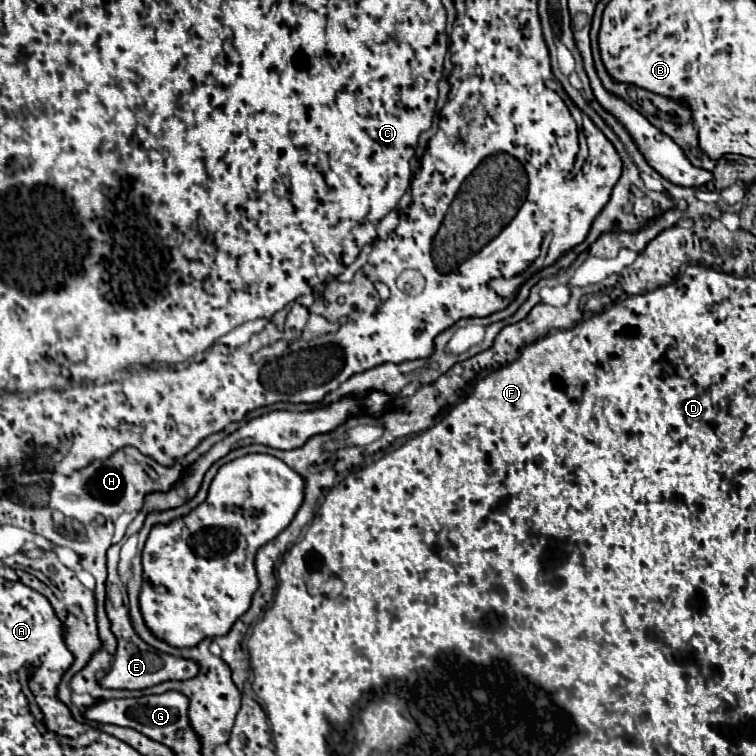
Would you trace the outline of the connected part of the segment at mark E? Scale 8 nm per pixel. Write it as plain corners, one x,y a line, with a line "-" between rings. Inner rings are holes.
120,543
112,545
108,549
108,581
106,585
120,585
122,593
124,593
124,605
122,607
114,607
110,603
110,599
106,601
106,613
108,619
112,621
112,631
118,639
118,649
116,649
116,659
112,663
112,669
100,679
102,687
108,689
148,689
154,685
160,685
164,681
186,681
190,677
196,677
200,671
200,665
196,661
190,659
182,659
182,657
174,657
168,653
160,653
156,649
152,649
150,645
146,645
138,633
134,633
134,629
130,629
130,609
128,609
128,597
126,597
126,587
118,577
118,555
120,555

